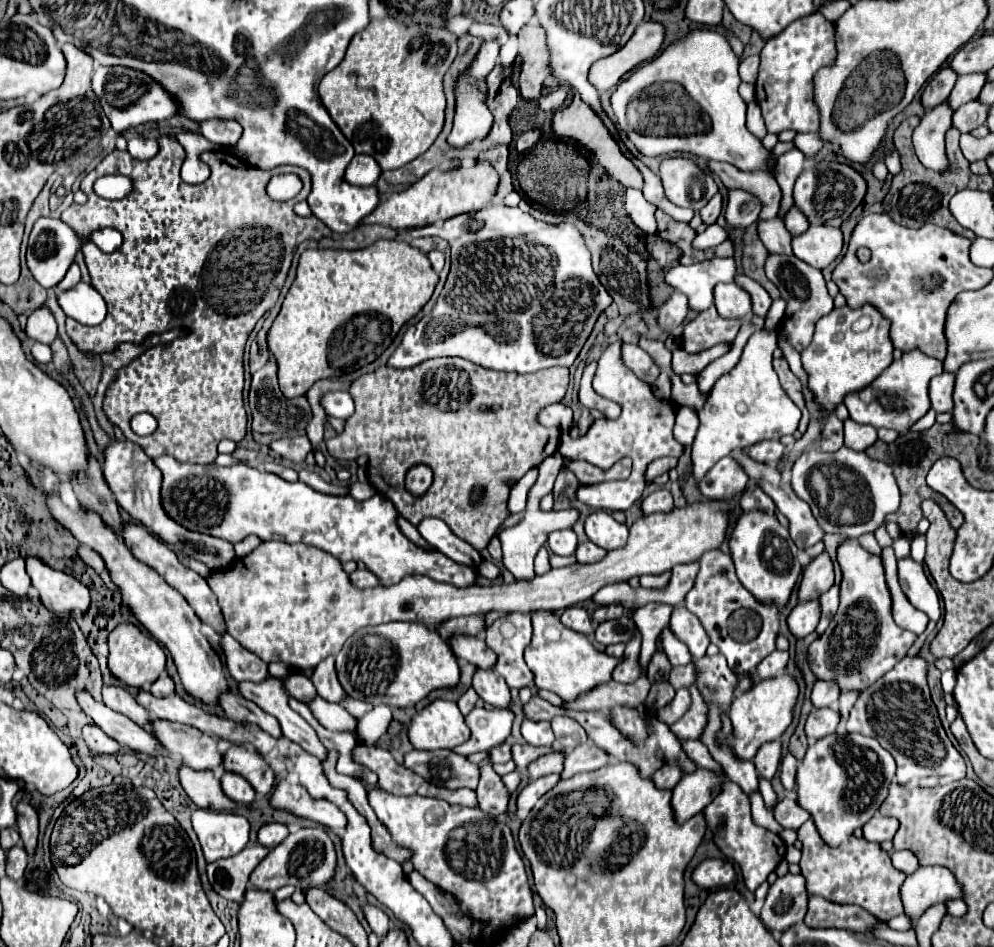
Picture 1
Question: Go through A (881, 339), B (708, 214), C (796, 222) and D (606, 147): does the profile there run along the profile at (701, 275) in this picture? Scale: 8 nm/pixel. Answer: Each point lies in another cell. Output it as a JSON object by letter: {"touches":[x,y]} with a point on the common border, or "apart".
{"A":"apart","B":"apart","C":"apart","D":"apart"}

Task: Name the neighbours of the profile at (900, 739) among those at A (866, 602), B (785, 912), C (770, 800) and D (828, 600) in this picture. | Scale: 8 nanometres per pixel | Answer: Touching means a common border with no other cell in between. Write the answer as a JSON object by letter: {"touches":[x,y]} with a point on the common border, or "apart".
{"A":{"touches":[884,673]},"B":"apart","C":"apart","D":"apart"}

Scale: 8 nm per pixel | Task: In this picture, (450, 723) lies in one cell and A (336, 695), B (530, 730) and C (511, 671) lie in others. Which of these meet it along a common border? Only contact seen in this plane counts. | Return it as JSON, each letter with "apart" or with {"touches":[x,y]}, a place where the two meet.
{"A":"apart","B":"apart","C":"apart"}

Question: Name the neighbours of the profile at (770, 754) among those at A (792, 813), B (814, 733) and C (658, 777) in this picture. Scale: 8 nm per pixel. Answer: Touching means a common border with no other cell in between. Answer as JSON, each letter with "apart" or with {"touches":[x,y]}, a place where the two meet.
{"A":"apart","B":"apart","C":"apart"}

